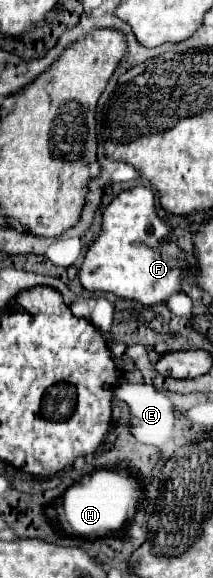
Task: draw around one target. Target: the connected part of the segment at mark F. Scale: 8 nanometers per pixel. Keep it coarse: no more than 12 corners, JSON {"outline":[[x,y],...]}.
{"outline":[[145,186],[103,212],[87,290],[143,306],[181,292],[185,250]]}

